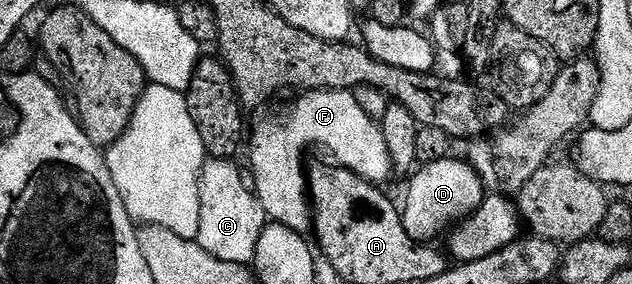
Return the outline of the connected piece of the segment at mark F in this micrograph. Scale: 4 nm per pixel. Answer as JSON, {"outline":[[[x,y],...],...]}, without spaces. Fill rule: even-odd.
{"outline":[[[309,90],[301,93],[300,98],[288,110],[288,115],[281,120],[280,126],[260,126],[252,134],[252,174],[250,170],[250,182],[254,187],[256,198],[262,204],[262,208],[267,212],[269,219],[272,222],[282,224],[286,228],[290,228],[296,234],[307,235],[312,230],[312,208],[310,205],[310,195],[308,192],[308,176],[306,173],[306,165],[304,166],[304,153],[307,152],[311,146],[321,146],[324,150],[329,150],[332,153],[331,161],[335,165],[344,167],[345,170],[353,170],[358,176],[362,176],[367,182],[374,182],[377,184],[384,184],[388,177],[393,177],[394,171],[392,169],[392,161],[390,160],[390,152],[386,148],[386,140],[382,136],[379,125],[373,121],[366,112],[362,112],[361,105],[355,100],[352,92],[347,90]]]}

